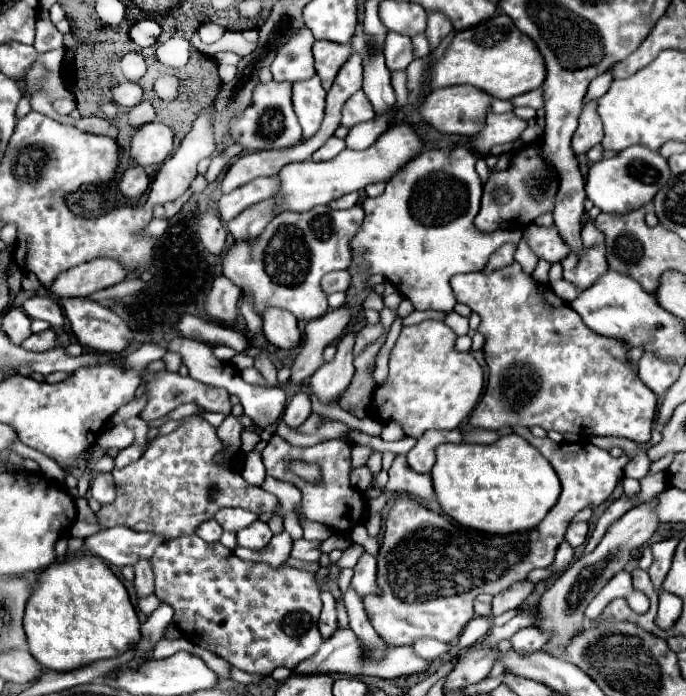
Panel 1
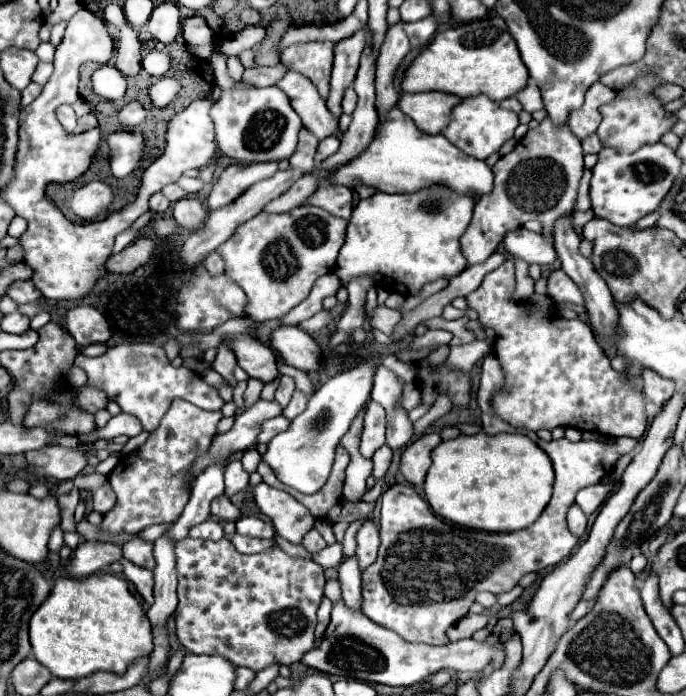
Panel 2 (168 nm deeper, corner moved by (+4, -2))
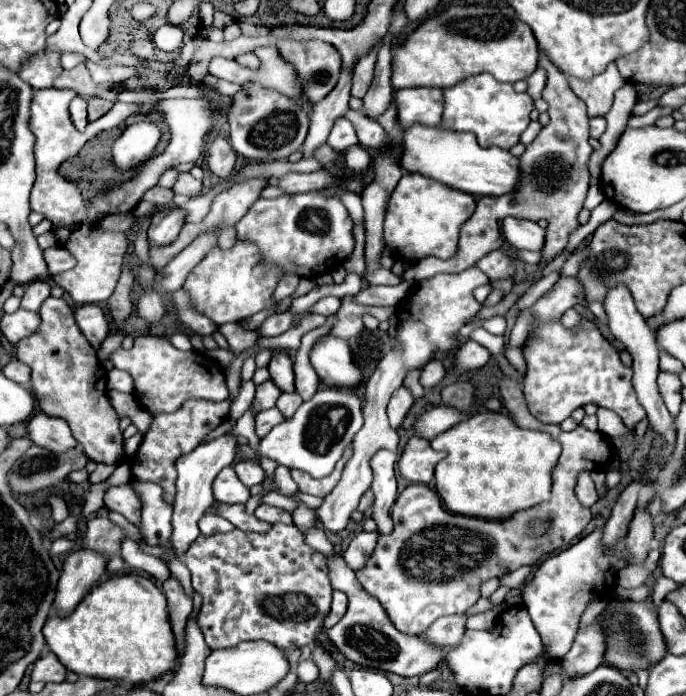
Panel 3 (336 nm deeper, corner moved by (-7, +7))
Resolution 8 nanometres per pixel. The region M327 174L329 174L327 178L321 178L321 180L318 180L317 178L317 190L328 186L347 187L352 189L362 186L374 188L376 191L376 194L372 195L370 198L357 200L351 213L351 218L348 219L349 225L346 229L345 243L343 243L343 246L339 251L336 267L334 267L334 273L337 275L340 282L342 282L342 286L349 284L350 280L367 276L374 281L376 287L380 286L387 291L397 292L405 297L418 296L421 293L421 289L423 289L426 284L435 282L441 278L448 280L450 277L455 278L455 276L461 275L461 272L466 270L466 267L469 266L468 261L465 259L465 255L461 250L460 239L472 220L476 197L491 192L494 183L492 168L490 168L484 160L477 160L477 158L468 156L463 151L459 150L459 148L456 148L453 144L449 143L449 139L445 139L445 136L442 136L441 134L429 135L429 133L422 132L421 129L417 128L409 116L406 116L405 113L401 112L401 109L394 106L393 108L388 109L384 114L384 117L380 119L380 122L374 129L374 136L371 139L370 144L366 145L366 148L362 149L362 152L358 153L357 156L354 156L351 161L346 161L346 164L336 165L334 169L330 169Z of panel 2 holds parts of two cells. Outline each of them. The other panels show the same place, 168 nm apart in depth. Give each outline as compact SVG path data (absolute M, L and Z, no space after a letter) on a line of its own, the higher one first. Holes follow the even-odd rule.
M397 106L388 109L380 119L370 144L362 152L346 164L336 165L327 174L327 178L317 178L317 190L328 186L352 189L362 186L386 194L399 194L415 192L430 184L442 184L457 192L478 197L491 192L494 183L492 168L484 160L468 156L441 134L422 132Z
M430 184L411 193L386 194L376 191L370 198L355 202L345 243L339 251L334 273L342 286L358 277L370 277L376 287L380 286L402 296L418 296L426 284L441 278L450 279L461 275L468 261L461 250L460 239L472 220L476 197L460 193L442 184Z

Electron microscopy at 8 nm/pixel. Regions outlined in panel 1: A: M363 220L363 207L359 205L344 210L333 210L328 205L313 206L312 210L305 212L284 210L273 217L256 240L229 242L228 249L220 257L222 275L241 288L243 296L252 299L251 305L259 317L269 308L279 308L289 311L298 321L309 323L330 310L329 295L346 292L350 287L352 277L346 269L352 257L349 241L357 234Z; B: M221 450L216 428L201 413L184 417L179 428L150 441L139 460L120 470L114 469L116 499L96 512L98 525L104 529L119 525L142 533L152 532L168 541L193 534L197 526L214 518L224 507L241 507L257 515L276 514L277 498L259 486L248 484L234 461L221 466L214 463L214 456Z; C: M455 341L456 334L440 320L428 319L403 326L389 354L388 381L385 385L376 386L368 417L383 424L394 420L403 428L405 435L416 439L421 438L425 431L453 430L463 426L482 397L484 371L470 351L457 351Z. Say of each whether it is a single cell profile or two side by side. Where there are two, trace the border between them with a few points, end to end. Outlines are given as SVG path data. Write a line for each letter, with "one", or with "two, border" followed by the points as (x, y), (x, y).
A: two, border (345, 269), (331, 270), (320, 280), (320, 288), (327, 296)
B: one
C: one

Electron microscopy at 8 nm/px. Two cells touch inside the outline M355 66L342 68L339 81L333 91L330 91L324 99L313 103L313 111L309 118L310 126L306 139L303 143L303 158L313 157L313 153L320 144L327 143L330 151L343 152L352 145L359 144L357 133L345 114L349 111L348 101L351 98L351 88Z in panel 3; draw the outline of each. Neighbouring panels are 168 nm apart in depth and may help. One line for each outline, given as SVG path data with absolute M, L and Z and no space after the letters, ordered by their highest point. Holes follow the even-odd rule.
M355 66L342 68L338 84L333 91L318 103L313 103L309 131L302 148L303 158L313 157L320 144L327 143L334 120L345 116L349 111L348 101L351 98L354 69Z
M341 116L334 120L327 144L330 151L337 151L339 153L352 145L359 144L357 133L352 126L352 122L347 117Z

